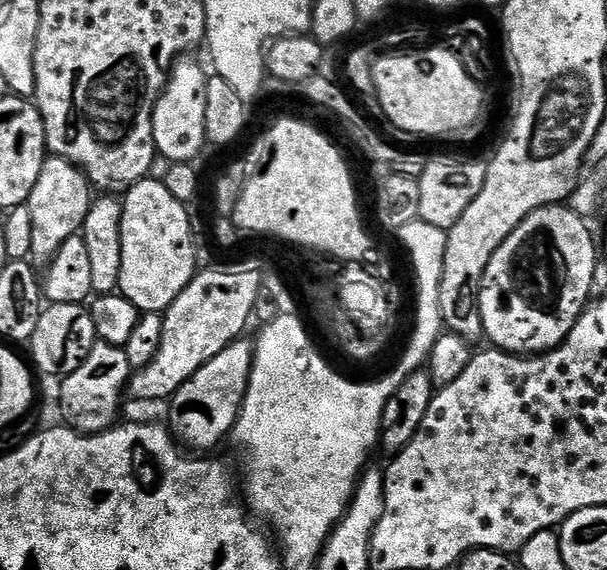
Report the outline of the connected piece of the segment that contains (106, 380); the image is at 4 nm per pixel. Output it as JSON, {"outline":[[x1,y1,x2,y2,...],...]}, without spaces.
{"outline":[[98,342,93,350,66,378,60,379,61,414,64,425,80,434,101,434,118,425,117,413,121,410,121,397,126,397,131,377,127,352,120,346]]}

